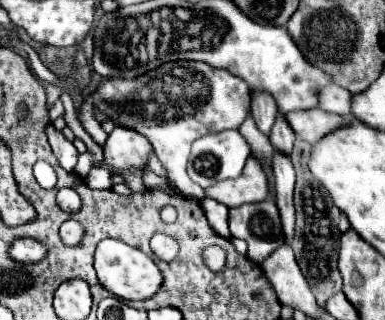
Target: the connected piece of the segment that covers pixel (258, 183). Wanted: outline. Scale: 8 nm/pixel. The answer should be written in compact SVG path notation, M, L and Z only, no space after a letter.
M249 158L239 178L219 182L217 186L211 186L205 192L207 198L213 198L233 208L247 202L263 202L269 196L269 180L259 162L255 162L255 158Z

